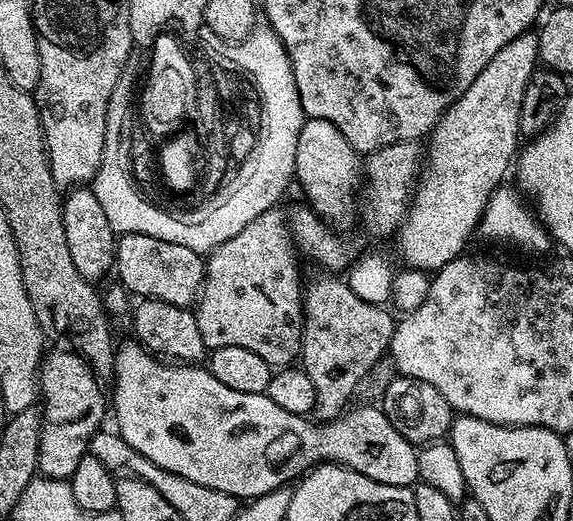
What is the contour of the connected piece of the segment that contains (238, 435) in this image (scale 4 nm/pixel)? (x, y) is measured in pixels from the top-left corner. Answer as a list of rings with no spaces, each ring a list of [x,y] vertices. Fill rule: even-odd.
[[[131,341],[116,350],[116,364],[114,367],[114,383],[116,382],[116,387],[110,390],[110,410],[111,413],[112,410],[116,413],[117,427],[115,426],[115,429],[120,437],[126,440],[126,444],[130,444],[130,448],[142,452],[142,456],[146,456],[146,460],[154,460],[154,464],[158,464],[158,468],[162,468],[166,472],[174,472],[178,476],[186,476],[186,480],[194,480],[194,484],[202,484],[206,488],[214,488],[218,492],[226,492],[238,500],[258,498],[264,493],[274,492],[279,486],[289,485],[293,481],[292,458],[298,465],[304,466],[303,468],[312,468],[317,464],[349,466],[351,470],[358,472],[362,476],[370,476],[370,480],[378,480],[378,484],[406,486],[409,488],[417,485],[420,477],[417,447],[413,446],[410,440],[406,440],[406,436],[402,436],[402,432],[398,432],[398,428],[394,428],[394,424],[390,424],[390,420],[384,415],[383,409],[379,405],[360,406],[357,410],[349,409],[331,422],[317,422],[311,417],[302,414],[291,414],[290,412],[285,412],[283,408],[278,408],[278,404],[274,404],[274,400],[270,400],[267,393],[247,394],[246,392],[234,392],[234,388],[226,388],[226,384],[221,384],[219,380],[214,380],[212,373],[203,365],[165,364],[157,355],[145,350],[139,341]]]

